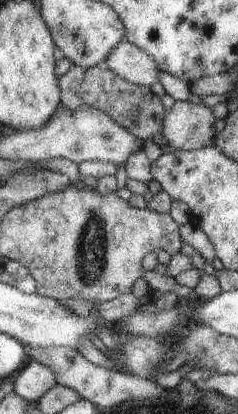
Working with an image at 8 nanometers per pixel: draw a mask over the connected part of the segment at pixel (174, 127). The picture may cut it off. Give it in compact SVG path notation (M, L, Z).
M190 100L175 101L164 116L163 136L173 149L191 151L214 144L212 108Z

